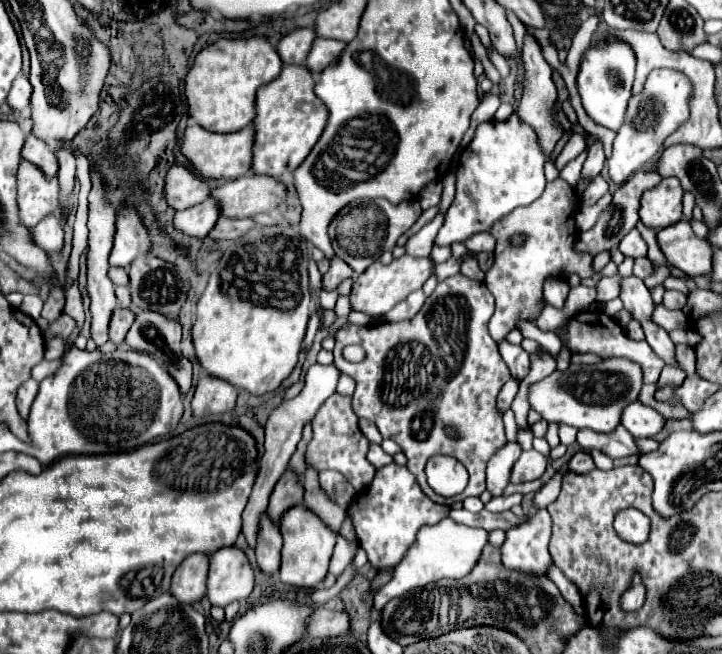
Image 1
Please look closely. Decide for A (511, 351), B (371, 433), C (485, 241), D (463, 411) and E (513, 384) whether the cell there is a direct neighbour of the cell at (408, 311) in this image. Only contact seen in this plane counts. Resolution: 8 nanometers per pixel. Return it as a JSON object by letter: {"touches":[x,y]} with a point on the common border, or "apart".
{"A":"apart","B":"apart","C":"apart","D":{"touches":[406,319]},"E":"apart"}

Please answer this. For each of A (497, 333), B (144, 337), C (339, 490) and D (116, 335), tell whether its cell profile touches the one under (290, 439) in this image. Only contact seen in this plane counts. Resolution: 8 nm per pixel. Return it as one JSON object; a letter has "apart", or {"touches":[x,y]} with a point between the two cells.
{"A":"apart","B":"apart","C":"apart","D":"apart"}

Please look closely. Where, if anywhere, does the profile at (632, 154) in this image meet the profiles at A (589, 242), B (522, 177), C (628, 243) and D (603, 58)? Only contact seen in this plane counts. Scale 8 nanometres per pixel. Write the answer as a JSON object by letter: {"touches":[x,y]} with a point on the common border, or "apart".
{"A":{"touches":[631,176]},"B":"apart","C":"apart","D":{"touches":[625,113]}}

